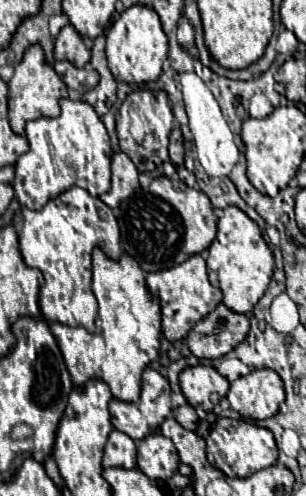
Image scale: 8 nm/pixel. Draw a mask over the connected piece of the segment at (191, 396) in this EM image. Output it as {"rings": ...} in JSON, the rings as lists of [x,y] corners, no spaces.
{"rings":[[[194,366],[186,368],[180,374],[180,388],[188,400],[188,404],[204,406],[210,398],[210,394],[218,394],[220,398],[228,392],[228,380],[220,376],[212,366]]]}

